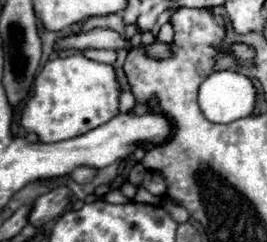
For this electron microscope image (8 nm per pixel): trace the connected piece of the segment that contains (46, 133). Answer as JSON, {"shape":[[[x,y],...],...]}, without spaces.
{"shape":[[[82,53],[50,59],[34,79],[34,93],[28,99],[26,107],[22,109],[20,125],[28,133],[36,133],[40,143],[56,143],[56,141],[72,139],[72,137],[84,135],[90,129],[104,125],[104,123],[108,123],[108,119],[116,117],[118,115],[118,97],[120,97],[120,85],[118,85],[116,71],[112,65],[86,59]]]}

